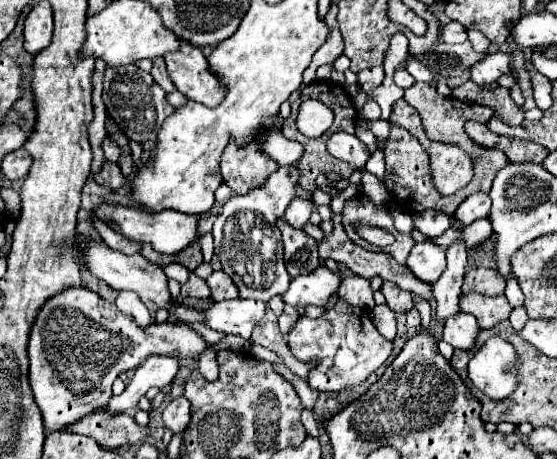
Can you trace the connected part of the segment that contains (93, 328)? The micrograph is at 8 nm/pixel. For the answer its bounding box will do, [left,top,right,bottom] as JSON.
[29,287,211,431]

